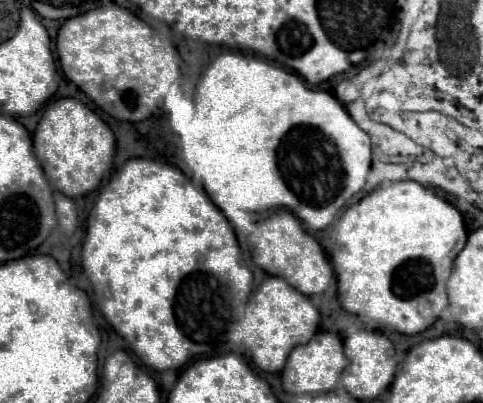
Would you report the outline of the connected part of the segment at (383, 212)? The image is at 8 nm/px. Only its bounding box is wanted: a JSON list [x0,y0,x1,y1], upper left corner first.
[334,180,466,334]

